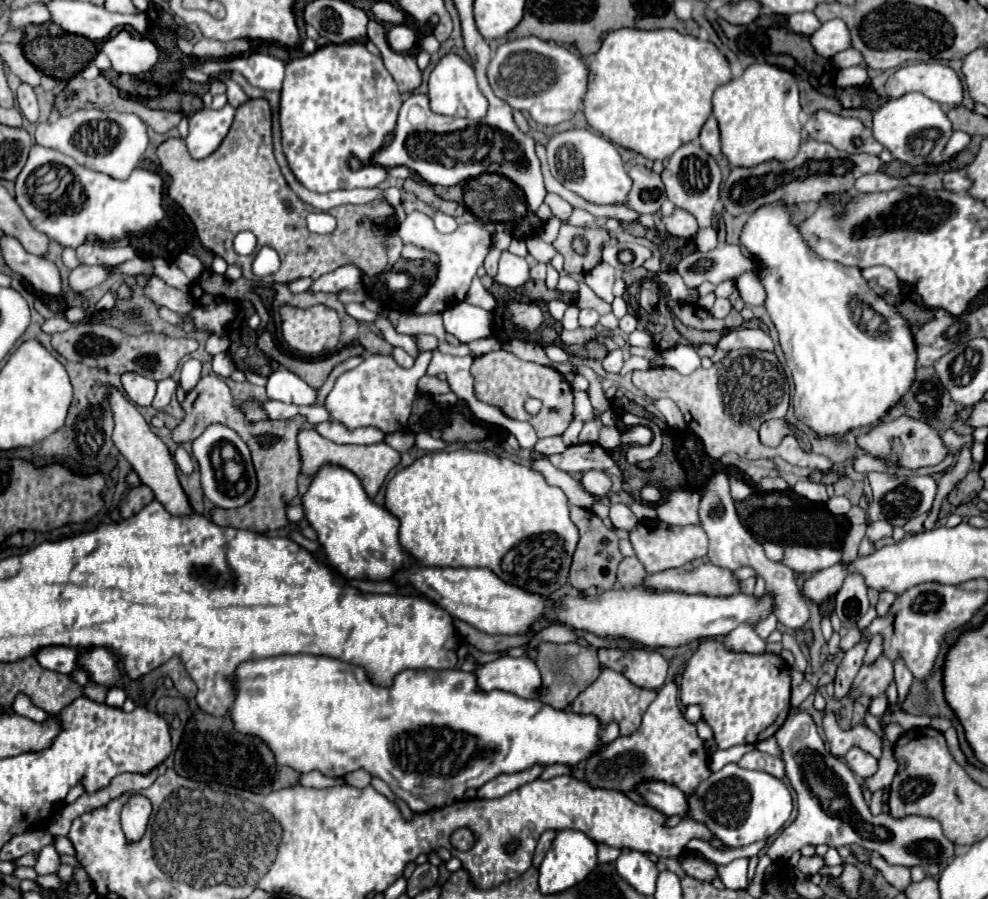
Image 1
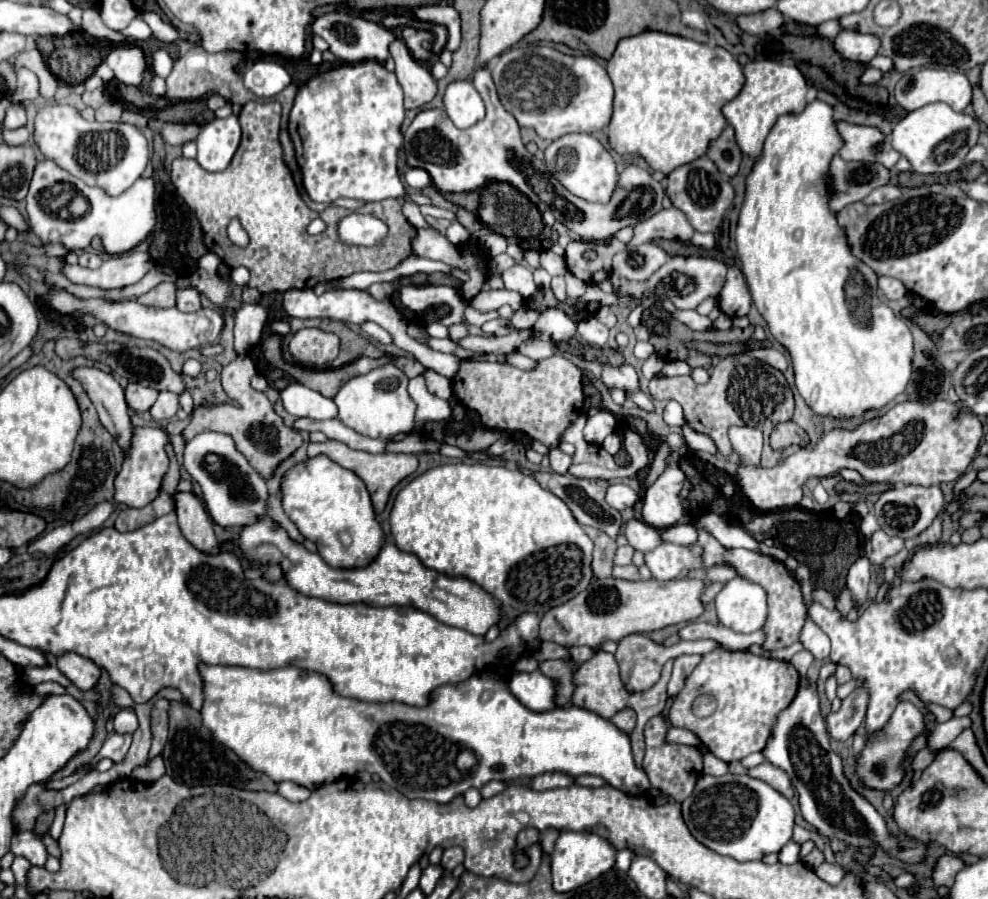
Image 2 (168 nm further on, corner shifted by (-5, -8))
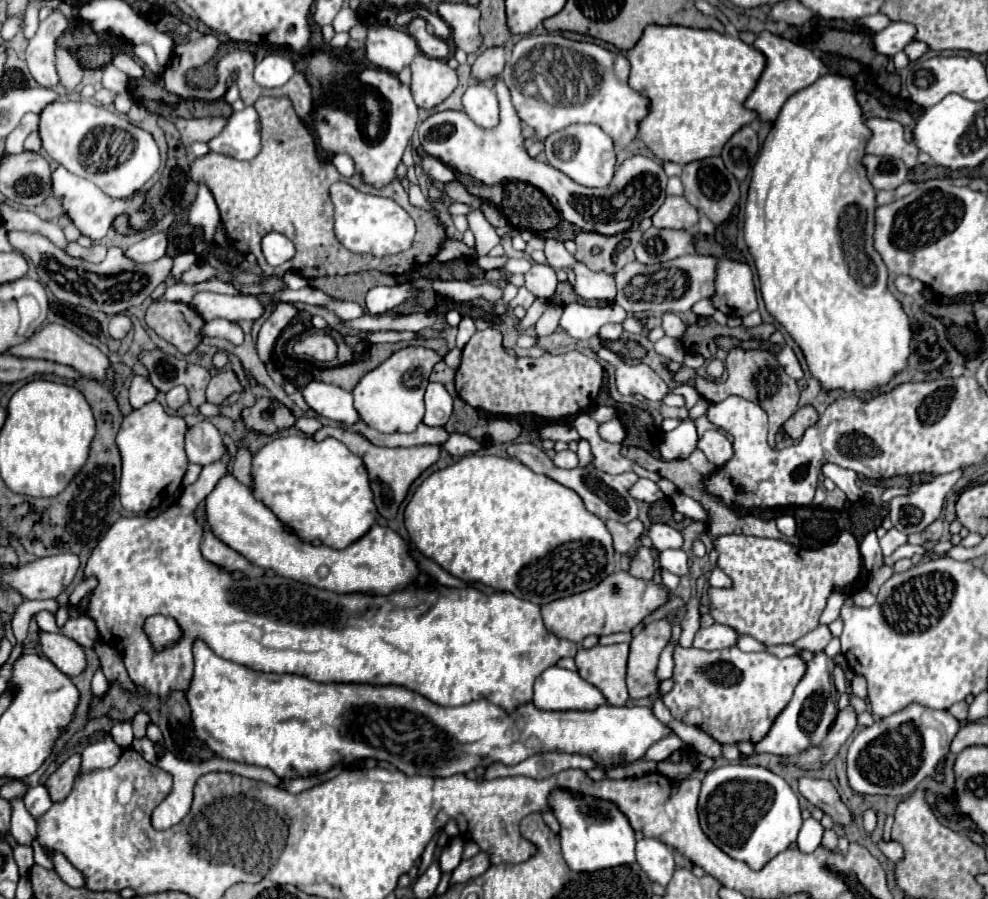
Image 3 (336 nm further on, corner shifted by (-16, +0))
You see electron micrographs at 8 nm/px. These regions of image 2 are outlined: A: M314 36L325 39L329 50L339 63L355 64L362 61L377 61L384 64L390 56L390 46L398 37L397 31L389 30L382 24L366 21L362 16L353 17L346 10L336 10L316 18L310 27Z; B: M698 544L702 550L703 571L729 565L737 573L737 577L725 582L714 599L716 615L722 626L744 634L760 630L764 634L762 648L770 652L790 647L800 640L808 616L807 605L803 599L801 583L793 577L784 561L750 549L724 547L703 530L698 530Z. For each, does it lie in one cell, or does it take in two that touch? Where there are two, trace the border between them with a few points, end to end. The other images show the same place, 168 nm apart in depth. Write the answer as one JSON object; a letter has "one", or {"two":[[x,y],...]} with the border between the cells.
{"A":"one","B":{"two":[[737,576],[746,578],[764,591],[766,615],[761,630]]}}

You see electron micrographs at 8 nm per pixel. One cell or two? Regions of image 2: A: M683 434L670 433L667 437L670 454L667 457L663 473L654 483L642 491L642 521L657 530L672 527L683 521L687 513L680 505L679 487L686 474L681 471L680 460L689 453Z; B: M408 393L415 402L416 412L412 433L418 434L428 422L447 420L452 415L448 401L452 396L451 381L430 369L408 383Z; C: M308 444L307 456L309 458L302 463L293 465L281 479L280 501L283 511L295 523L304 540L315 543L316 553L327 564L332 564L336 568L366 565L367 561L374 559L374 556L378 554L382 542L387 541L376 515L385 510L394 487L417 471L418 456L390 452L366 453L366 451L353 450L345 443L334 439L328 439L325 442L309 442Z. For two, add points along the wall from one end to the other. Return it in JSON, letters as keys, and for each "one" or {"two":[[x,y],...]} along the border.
{"A":"one","B":{"two":[[421,376],[424,378],[425,384],[435,394],[447,400]]},"C":{"two":[[309,457],[324,453],[344,468],[352,470],[366,486],[372,508],[376,514]]}}

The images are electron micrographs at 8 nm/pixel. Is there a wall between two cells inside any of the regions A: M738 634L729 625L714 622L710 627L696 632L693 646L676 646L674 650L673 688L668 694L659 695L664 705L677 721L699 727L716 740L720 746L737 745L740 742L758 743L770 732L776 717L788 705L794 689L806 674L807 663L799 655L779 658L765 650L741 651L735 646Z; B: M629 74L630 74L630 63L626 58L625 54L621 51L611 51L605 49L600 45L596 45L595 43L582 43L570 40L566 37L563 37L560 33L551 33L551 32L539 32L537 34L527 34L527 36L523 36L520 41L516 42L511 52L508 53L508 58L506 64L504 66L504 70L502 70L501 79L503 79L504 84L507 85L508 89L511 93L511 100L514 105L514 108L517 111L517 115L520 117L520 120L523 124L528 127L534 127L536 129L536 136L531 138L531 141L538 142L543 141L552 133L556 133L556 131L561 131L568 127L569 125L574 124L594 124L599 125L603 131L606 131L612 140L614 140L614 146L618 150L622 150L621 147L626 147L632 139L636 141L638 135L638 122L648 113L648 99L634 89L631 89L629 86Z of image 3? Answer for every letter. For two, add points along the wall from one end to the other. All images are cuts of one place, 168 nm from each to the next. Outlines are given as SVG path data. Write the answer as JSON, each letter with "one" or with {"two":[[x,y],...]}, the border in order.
{"A":{"two":[[692,646],[706,650],[734,646]]},"B":"one"}

